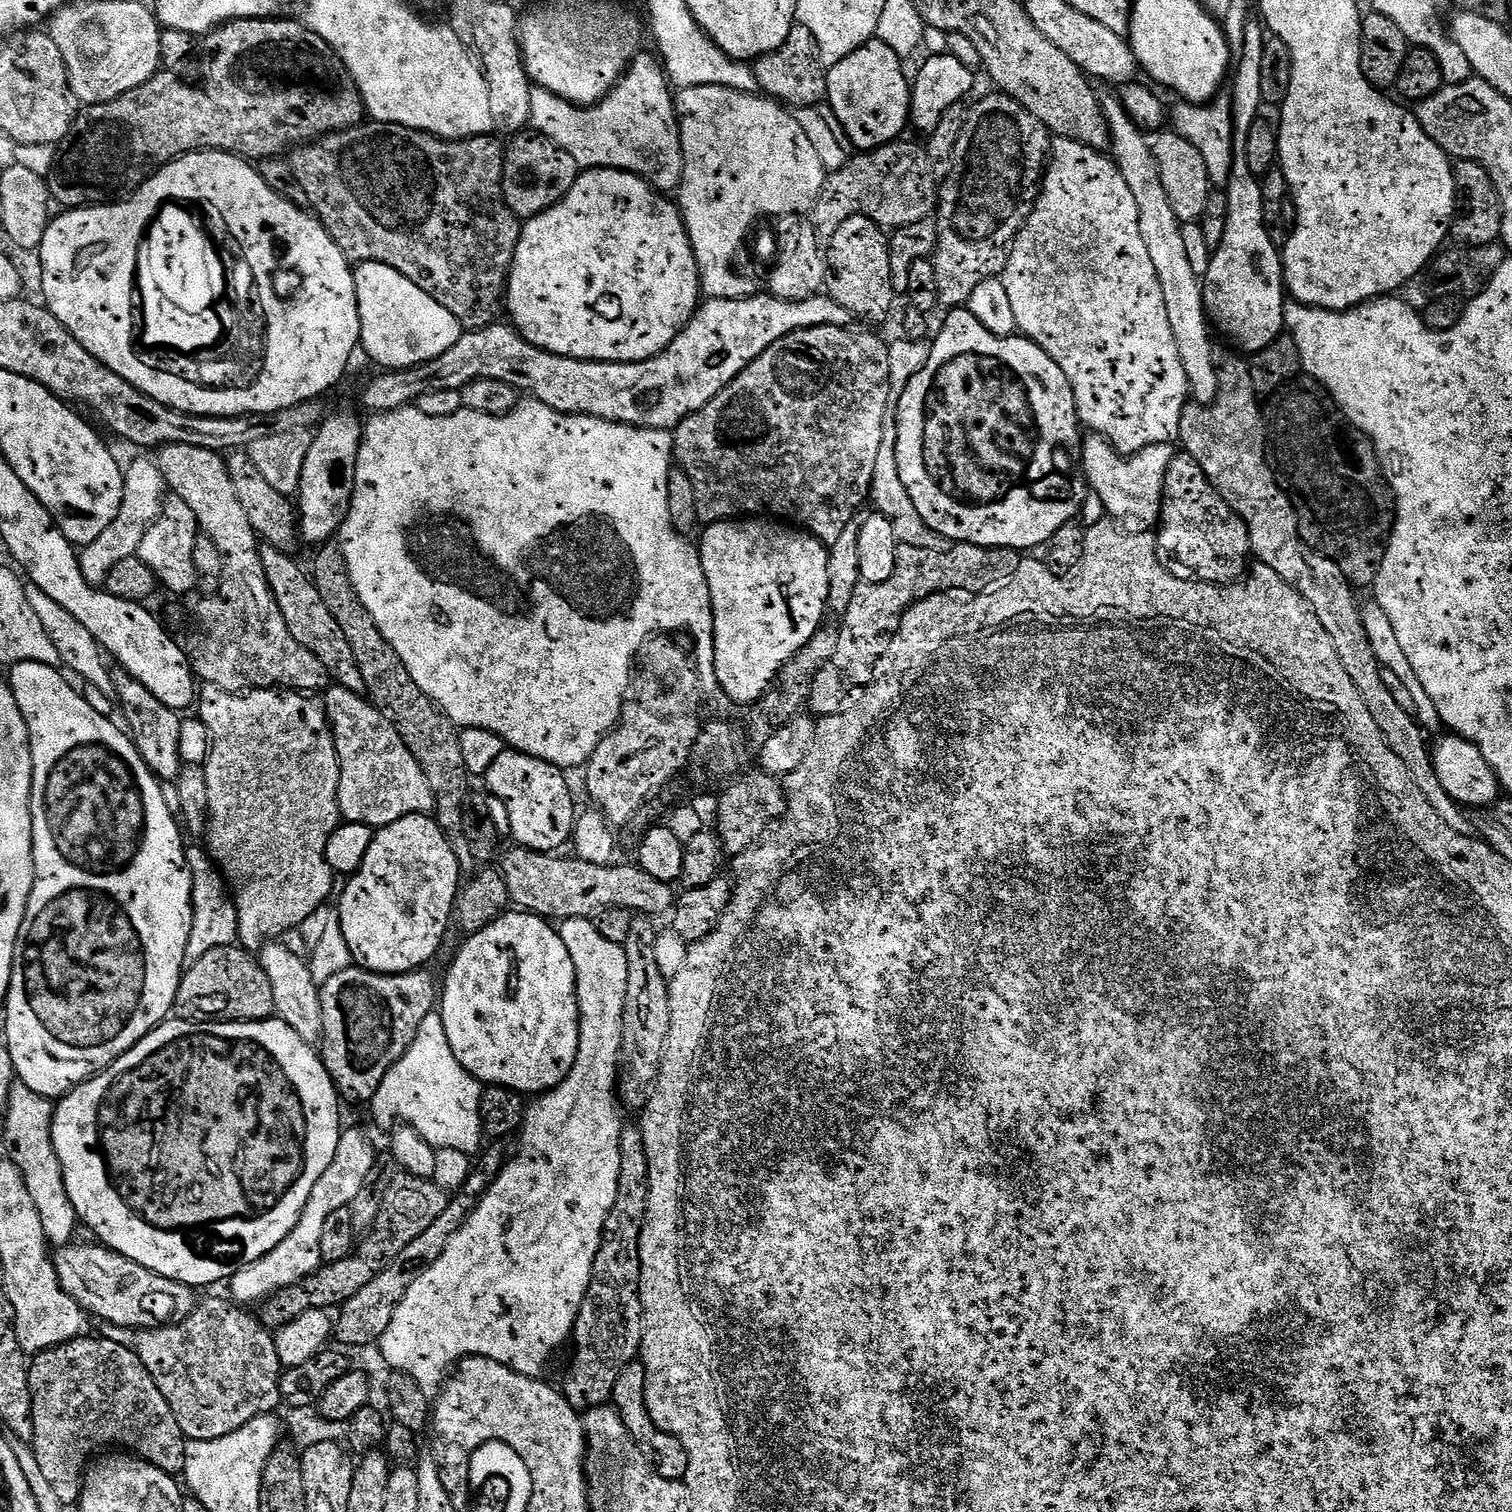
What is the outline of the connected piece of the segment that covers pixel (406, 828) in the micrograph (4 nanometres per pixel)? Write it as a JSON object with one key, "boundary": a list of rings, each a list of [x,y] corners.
{"boundary":[[[410,814],[390,822],[390,826],[375,829],[360,868],[346,882],[338,915],[355,967],[393,976],[428,966],[448,932],[448,923],[453,923],[456,896],[462,887],[460,863],[435,819],[428,814]]]}

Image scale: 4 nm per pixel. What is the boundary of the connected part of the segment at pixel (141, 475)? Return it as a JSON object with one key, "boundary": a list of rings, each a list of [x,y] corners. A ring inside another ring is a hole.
{"boundary":[[[140,454],[140,457],[132,465],[123,469],[124,493],[122,494],[122,506],[118,506],[118,514],[114,514],[114,522],[94,538],[94,542],[83,545],[79,549],[80,569],[86,578],[86,582],[97,586],[107,585],[108,576],[122,562],[122,558],[130,558],[140,551],[140,543],[146,534],[146,530],[152,525],[160,512],[164,509],[166,499],[166,485],[164,475],[161,474],[155,459]]]}

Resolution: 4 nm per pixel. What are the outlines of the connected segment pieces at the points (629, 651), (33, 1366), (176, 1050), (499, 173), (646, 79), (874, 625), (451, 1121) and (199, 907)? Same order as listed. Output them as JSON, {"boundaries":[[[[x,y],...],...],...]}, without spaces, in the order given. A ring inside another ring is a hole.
{"boundaries":[[[[528,398],[525,401],[525,404],[524,401],[517,403],[516,407],[504,416],[482,414],[466,407],[461,408],[458,414],[431,416],[416,406],[373,415],[369,424],[367,421],[364,428],[364,438],[360,441],[352,508],[348,511],[348,517],[344,520],[344,524],[338,533],[338,543],[342,554],[346,558],[350,582],[354,582],[354,590],[358,594],[362,606],[366,606],[366,610],[370,610],[370,618],[374,618],[374,622],[378,622],[378,630],[382,630],[382,638],[386,638],[386,642],[390,642],[390,646],[398,654],[398,658],[402,658],[410,678],[414,678],[414,682],[418,682],[418,690],[422,690],[427,696],[433,697],[436,705],[452,719],[453,724],[461,729],[481,728],[482,730],[490,730],[494,734],[498,734],[498,738],[502,738],[509,749],[525,752],[527,756],[533,756],[542,762],[553,764],[555,768],[561,770],[569,770],[568,768],[583,769],[594,754],[594,750],[598,750],[601,738],[607,736],[619,724],[620,711],[628,694],[628,685],[632,683],[634,661],[649,641],[649,638],[655,637],[657,634],[676,634],[679,628],[689,628],[692,631],[692,640],[696,643],[694,663],[699,671],[701,681],[715,681],[712,603],[710,602],[706,574],[702,570],[700,549],[693,541],[691,544],[686,537],[679,536],[676,533],[679,531],[677,525],[673,524],[672,515],[668,509],[666,482],[668,481],[668,473],[674,467],[673,433],[663,428],[632,428],[629,424],[615,424],[613,420],[555,412],[550,406],[543,404],[541,400]]],[[[81,1334],[75,1340],[35,1353],[28,1366],[30,1398],[34,1410],[34,1434],[30,1445],[42,1475],[65,1506],[75,1505],[79,1501],[86,1469],[97,1455],[95,1452],[107,1444],[113,1444],[116,1447],[113,1449],[138,1456],[175,1477],[179,1477],[186,1466],[188,1440],[182,1434],[182,1426],[178,1426],[178,1418],[174,1418],[170,1402],[162,1398],[162,1390],[158,1390],[154,1378],[150,1378],[150,1370],[142,1366],[136,1351],[116,1340],[88,1335]]],[[[169,1018],[163,1024],[159,1024],[153,1032],[143,1036],[130,1050],[126,1050],[126,1054],[119,1056],[111,1066],[79,1084],[68,1095],[59,1097],[52,1113],[52,1141],[54,1142],[54,1150],[58,1154],[58,1162],[62,1166],[62,1178],[66,1182],[66,1194],[70,1194],[70,1202],[74,1202],[74,1210],[79,1223],[92,1228],[103,1247],[111,1248],[112,1251],[138,1262],[138,1266],[146,1266],[146,1270],[150,1270],[154,1274],[187,1284],[193,1290],[201,1290],[200,1288],[206,1287],[207,1284],[220,1284],[223,1280],[224,1283],[231,1281],[232,1276],[238,1274],[238,1270],[242,1270],[242,1266],[250,1266],[250,1262],[261,1260],[266,1253],[274,1250],[274,1246],[278,1246],[278,1242],[282,1242],[282,1238],[286,1238],[290,1234],[290,1230],[294,1230],[294,1226],[306,1206],[306,1198],[310,1198],[310,1190],[314,1190],[314,1185],[317,1184],[318,1178],[322,1178],[326,1166],[330,1166],[330,1162],[334,1162],[334,1150],[338,1150],[342,1131],[340,1104],[342,1105],[342,1097],[336,1091],[336,1083],[330,1078],[321,1053],[313,1045],[307,1044],[298,1034],[294,1034],[294,1030],[290,1030],[290,1026],[286,1026],[284,1020],[273,1018],[270,1020],[242,1020],[235,1024],[223,1022],[192,1024],[189,1020]]],[[[365,122],[356,128],[347,128],[341,132],[331,132],[328,136],[322,136],[319,140],[297,147],[291,153],[292,176],[296,179],[298,187],[304,191],[308,199],[307,207],[311,209],[317,220],[327,232],[330,238],[342,250],[342,254],[350,262],[382,262],[398,274],[410,278],[414,286],[426,290],[434,302],[446,306],[454,318],[458,318],[461,329],[485,328],[497,323],[501,319],[502,309],[506,304],[506,285],[508,272],[512,269],[512,259],[516,253],[516,247],[520,241],[522,221],[515,216],[506,206],[504,191],[502,190],[502,178],[504,177],[504,150],[505,145],[495,140],[495,135],[469,136],[467,140],[443,140],[440,136],[431,136],[429,132],[419,132],[406,126],[397,124],[378,124]]],[[[641,51],[632,59],[616,87],[598,104],[572,104],[545,88],[533,87],[528,119],[535,131],[566,150],[581,169],[620,168],[644,177],[657,192],[672,194],[680,187],[684,169],[680,121],[668,74],[649,52]]],[[[897,543],[894,573],[886,582],[859,583],[852,589],[844,621],[838,624],[838,646],[833,657],[820,669],[811,683],[806,701],[807,709],[818,718],[832,716],[846,695],[858,686],[872,682],[876,664],[892,639],[905,608],[917,600],[935,594],[975,594],[1010,578],[1014,560],[1003,548],[983,548],[977,544],[957,544],[945,547],[943,552],[924,547]]],[[[433,1010],[422,1018],[422,1026],[404,1056],[398,1058],[386,1078],[382,1078],[382,1086],[378,1086],[370,1108],[380,1128],[388,1130],[397,1122],[403,1122],[407,1127],[418,1130],[432,1148],[476,1154],[482,1148],[480,1140],[485,1139],[480,1117],[481,1091],[480,1081],[464,1069],[458,1058],[454,1058],[440,1013]]],[[[189,847],[186,851],[186,862],[192,875],[192,925],[190,942],[186,942],[184,962],[185,965],[190,965],[198,962],[198,958],[210,954],[210,950],[218,950],[218,946],[236,944],[240,935],[236,901],[232,899],[228,882],[209,856],[207,847]]]]}

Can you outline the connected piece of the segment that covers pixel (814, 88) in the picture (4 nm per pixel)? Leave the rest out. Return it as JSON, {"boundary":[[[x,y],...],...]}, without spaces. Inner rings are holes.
{"boundary":[[[794,26],[785,38],[784,44],[767,53],[757,64],[754,64],[757,85],[765,97],[771,98],[789,109],[812,108],[828,95],[826,70],[820,64],[816,54],[814,38],[806,29]]]}

